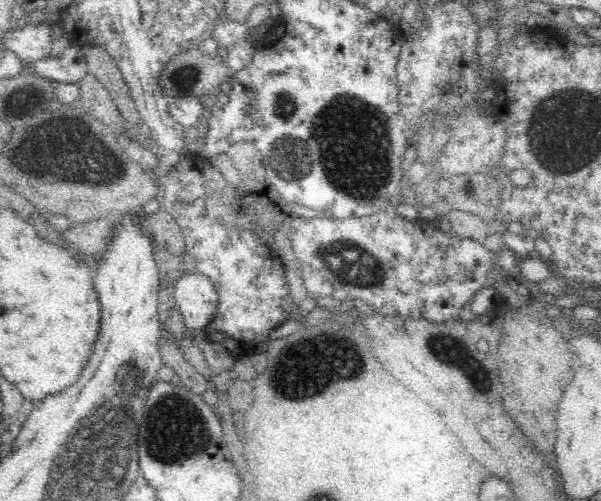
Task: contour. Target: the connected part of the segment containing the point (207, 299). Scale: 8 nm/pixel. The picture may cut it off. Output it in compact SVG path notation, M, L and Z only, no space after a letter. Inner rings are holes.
M188 270L176 283L173 297L188 329L200 333L212 323L219 296L208 277Z

